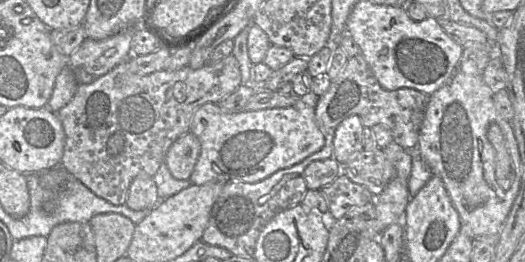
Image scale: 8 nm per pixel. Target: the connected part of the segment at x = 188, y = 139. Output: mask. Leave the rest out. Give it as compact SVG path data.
M188 132L171 145L164 163L175 179L186 181L190 179L200 151L201 145L198 138Z

